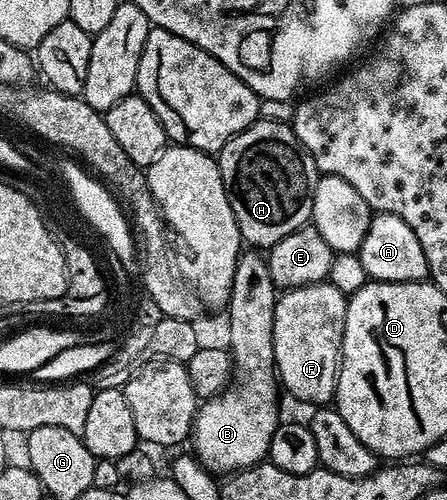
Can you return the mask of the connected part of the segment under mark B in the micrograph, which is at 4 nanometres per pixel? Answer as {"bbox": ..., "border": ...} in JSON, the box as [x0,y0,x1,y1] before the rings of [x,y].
{"bbox":[190,250,282,474],"border":[[[256,250],[241,251],[226,309],[226,344],[232,354],[234,379],[219,396],[213,396],[197,407],[190,437],[190,444],[196,447],[196,459],[213,474],[240,472],[261,463],[270,450],[274,430],[282,423],[282,392],[272,362],[277,295],[278,289],[270,278],[267,259]]]}

